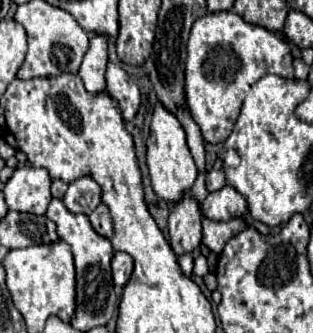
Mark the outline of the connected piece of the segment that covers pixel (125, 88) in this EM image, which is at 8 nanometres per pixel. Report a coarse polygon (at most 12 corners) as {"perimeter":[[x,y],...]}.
{"perimeter":[[107,66],[107,94],[123,120],[139,110],[139,88],[119,66]]}

